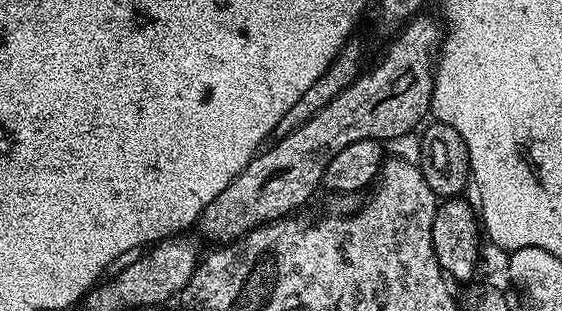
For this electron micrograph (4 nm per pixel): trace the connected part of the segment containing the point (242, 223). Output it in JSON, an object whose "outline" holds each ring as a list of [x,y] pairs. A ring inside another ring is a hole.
{"outline":[[[422,17],[411,18],[389,39],[390,47],[383,52],[379,66],[371,70],[369,67],[359,74],[351,86],[344,88],[344,92],[328,104],[328,108],[320,108],[308,124],[300,124],[296,132],[288,132],[288,136],[277,139],[273,143],[275,146],[267,145],[236,175],[232,184],[204,208],[196,230],[214,242],[210,244],[234,242],[258,226],[266,226],[298,212],[323,185],[325,169],[332,158],[350,144],[369,138],[402,138],[409,130],[417,131],[427,121],[431,113],[436,55],[444,30],[437,21],[434,23],[432,19]]]}

